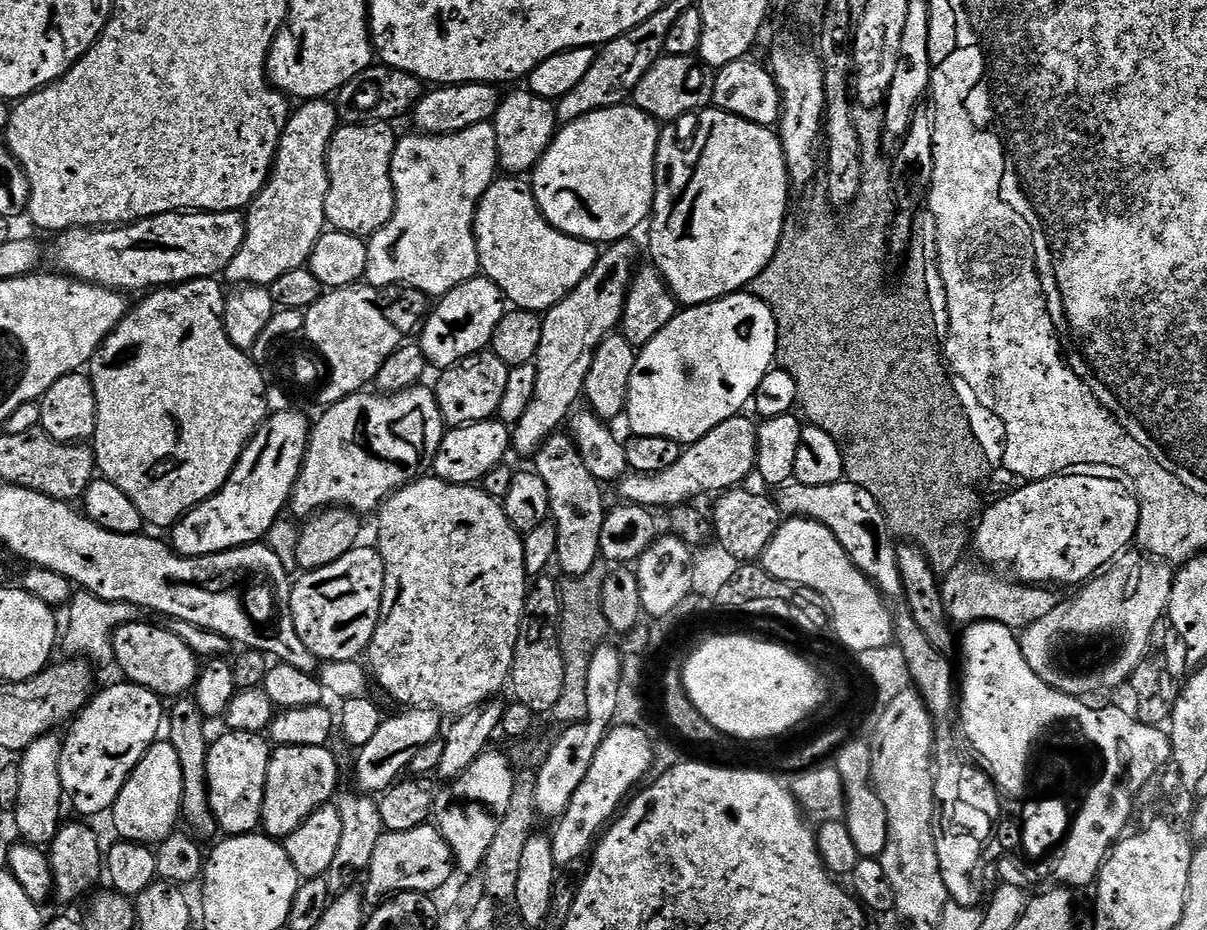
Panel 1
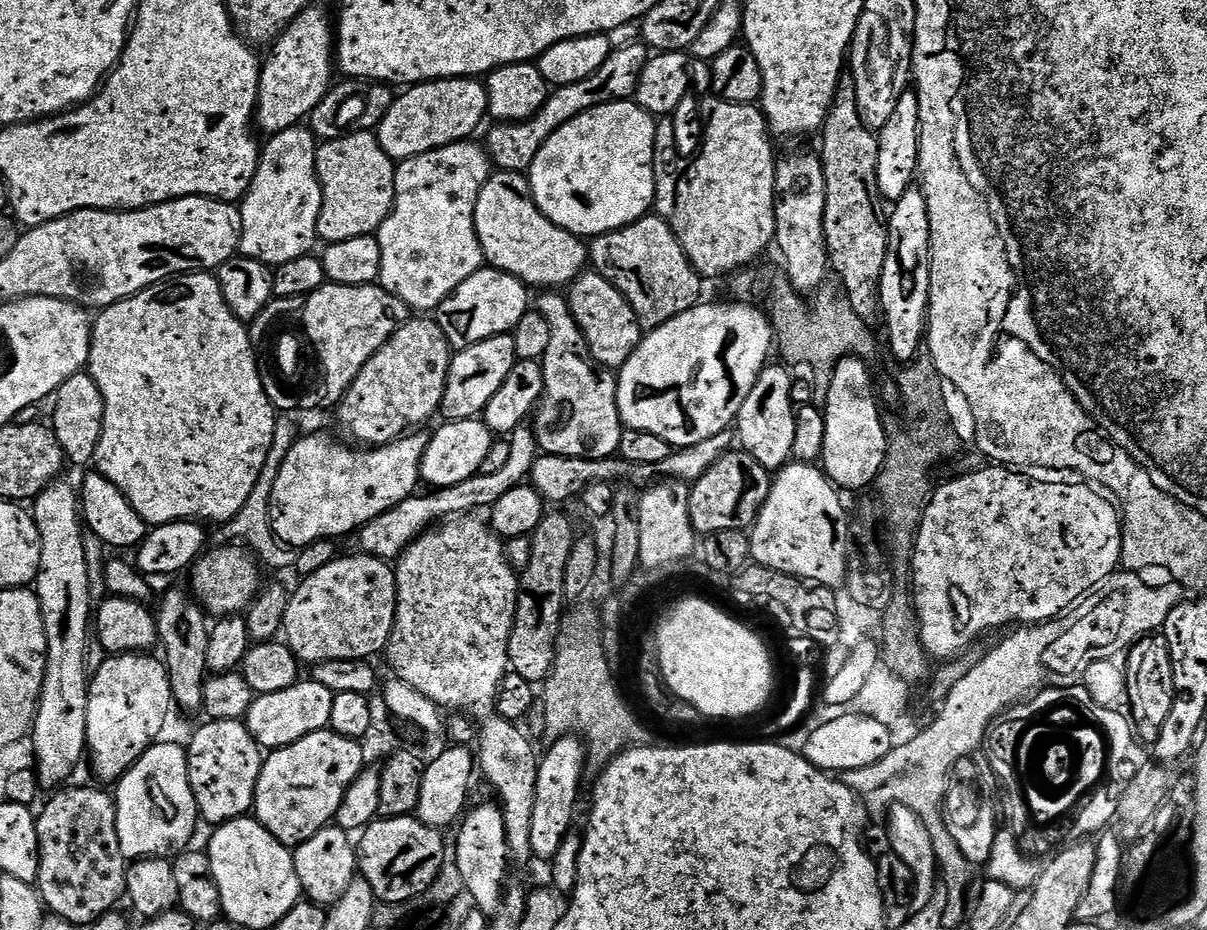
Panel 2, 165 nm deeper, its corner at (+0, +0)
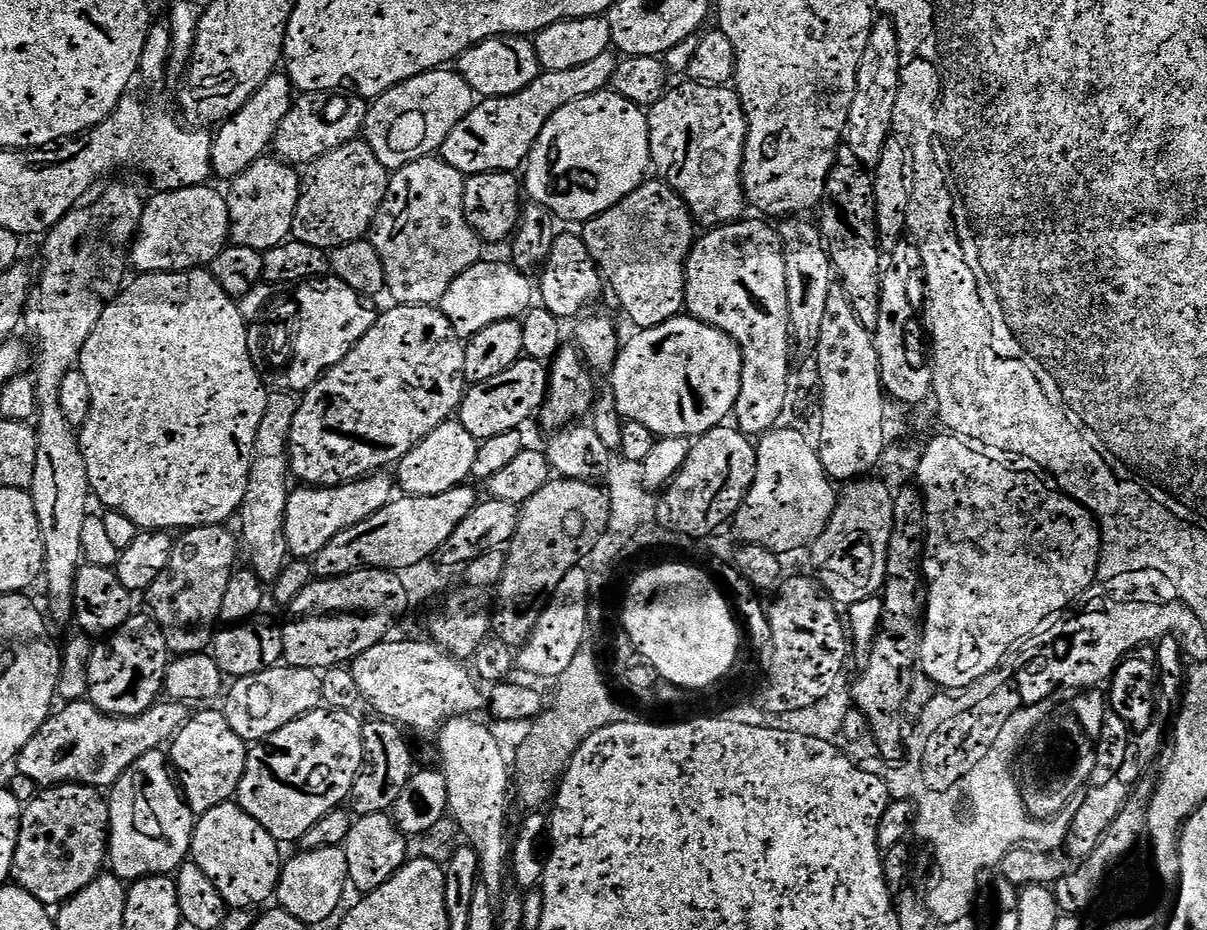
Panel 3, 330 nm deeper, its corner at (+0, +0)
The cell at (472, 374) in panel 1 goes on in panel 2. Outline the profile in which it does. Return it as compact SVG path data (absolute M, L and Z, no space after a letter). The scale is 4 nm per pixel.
M511 334L488 337L476 345L457 351L450 362L439 415L444 416L445 421L475 420L483 417L490 398L498 392L502 382L506 382L506 377L510 370L514 370L516 361L514 338Z

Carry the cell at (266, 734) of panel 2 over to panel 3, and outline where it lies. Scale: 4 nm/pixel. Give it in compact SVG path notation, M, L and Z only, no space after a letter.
M267 668L253 676L235 677L223 700L222 711L226 722L230 722L230 730L245 742L259 742L321 707L322 675L314 668Z

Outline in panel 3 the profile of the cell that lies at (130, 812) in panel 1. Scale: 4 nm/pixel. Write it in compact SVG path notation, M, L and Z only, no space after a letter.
M157 750L142 754L142 758L138 758L138 762L134 762L134 766L130 766L120 775L120 781L113 784L110 789L110 799L108 800L108 827L110 829L110 868L115 875L119 876L125 882L133 882L140 880L144 876L167 876L175 873L179 867L185 863L189 852L191 851L193 830L195 828L196 816L191 808L188 807L187 801L184 800L175 779L170 771L169 761L166 759L163 751Z

